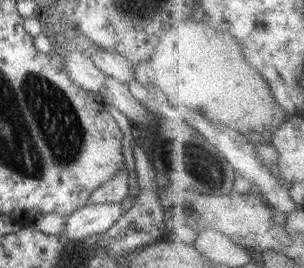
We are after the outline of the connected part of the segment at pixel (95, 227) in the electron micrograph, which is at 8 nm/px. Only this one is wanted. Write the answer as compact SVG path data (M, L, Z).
M128 200L119 203L87 203L66 217L65 231L59 236L83 239L90 235L103 234L123 217L130 205Z

